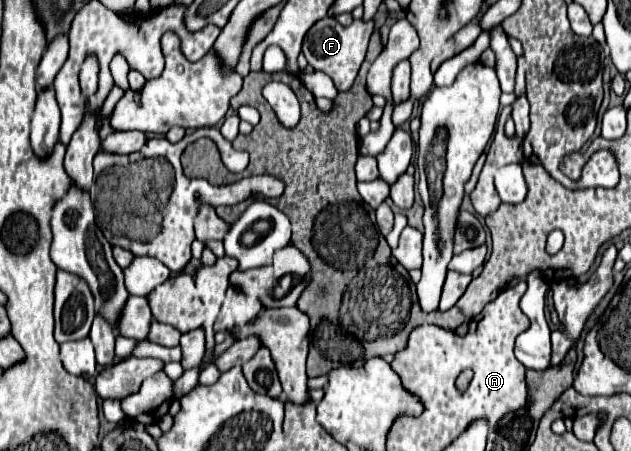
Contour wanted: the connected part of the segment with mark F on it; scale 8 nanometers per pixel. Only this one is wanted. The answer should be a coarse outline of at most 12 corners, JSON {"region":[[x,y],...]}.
{"region":[[324,17],[308,29],[302,53],[338,91],[364,61],[372,21],[350,27]]}

